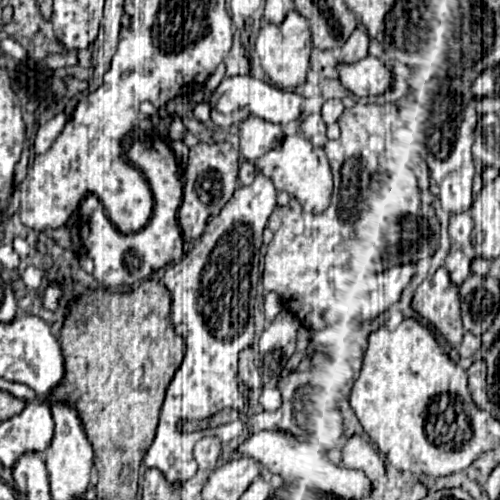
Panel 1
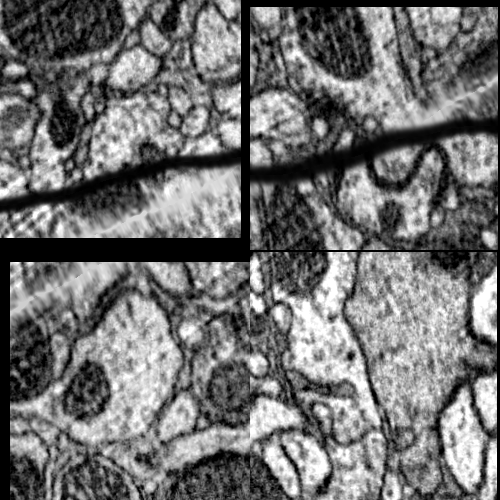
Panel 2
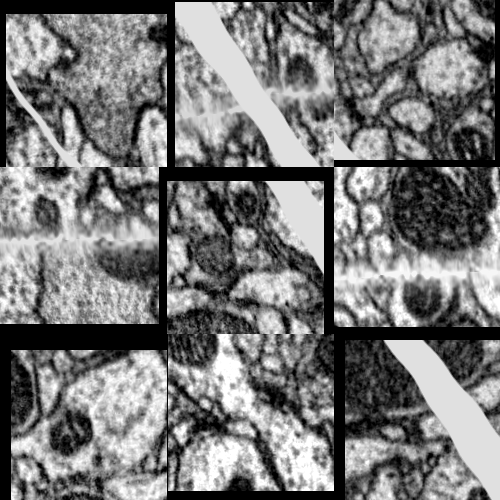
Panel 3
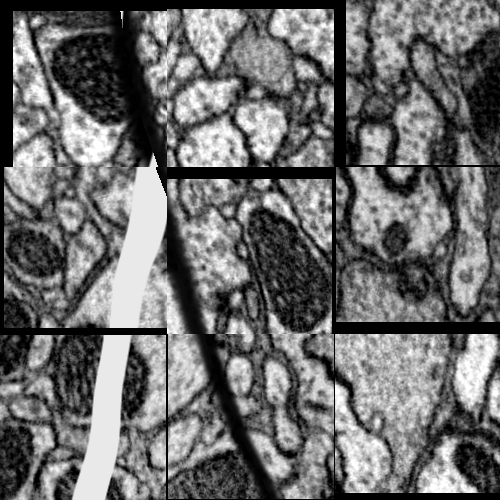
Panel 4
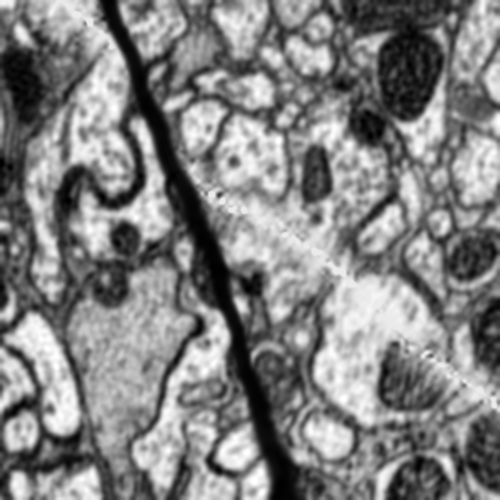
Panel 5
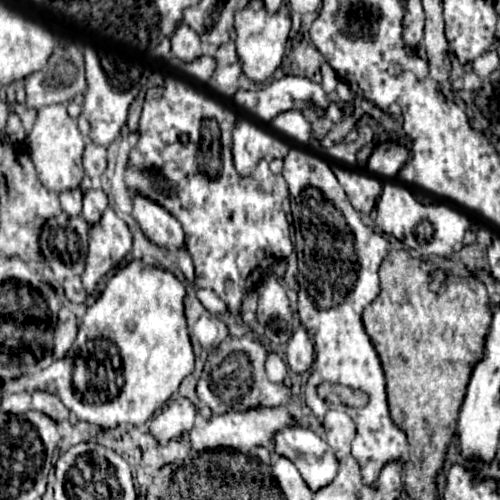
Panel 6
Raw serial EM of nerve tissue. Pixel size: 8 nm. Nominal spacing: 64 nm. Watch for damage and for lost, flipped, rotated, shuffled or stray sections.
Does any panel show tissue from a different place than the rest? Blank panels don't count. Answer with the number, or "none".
none

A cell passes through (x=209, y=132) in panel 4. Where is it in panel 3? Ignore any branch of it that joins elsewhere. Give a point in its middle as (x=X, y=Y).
(x=372, y=149)

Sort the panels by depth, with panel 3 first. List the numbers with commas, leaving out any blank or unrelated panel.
3, 2, 1, 6, 5, 4

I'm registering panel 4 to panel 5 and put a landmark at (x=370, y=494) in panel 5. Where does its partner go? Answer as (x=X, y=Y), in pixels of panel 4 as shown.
(x=143, y=499)

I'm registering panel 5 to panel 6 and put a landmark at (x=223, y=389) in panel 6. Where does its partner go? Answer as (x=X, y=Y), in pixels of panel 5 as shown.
(x=277, y=397)

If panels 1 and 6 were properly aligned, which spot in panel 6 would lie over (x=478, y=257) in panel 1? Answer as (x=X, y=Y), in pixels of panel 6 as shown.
(x=74, y=197)

